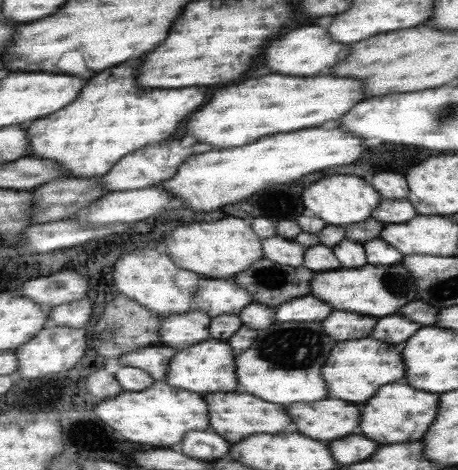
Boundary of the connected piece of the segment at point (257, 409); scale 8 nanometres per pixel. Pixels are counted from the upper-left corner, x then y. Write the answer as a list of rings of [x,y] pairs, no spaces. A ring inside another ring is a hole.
[[[209,393],[203,395],[208,403],[208,411],[212,411],[212,431],[220,431],[224,439],[232,439],[232,443],[252,435],[252,433],[284,433],[292,425],[284,407],[276,403],[262,401],[254,395],[246,393]]]

